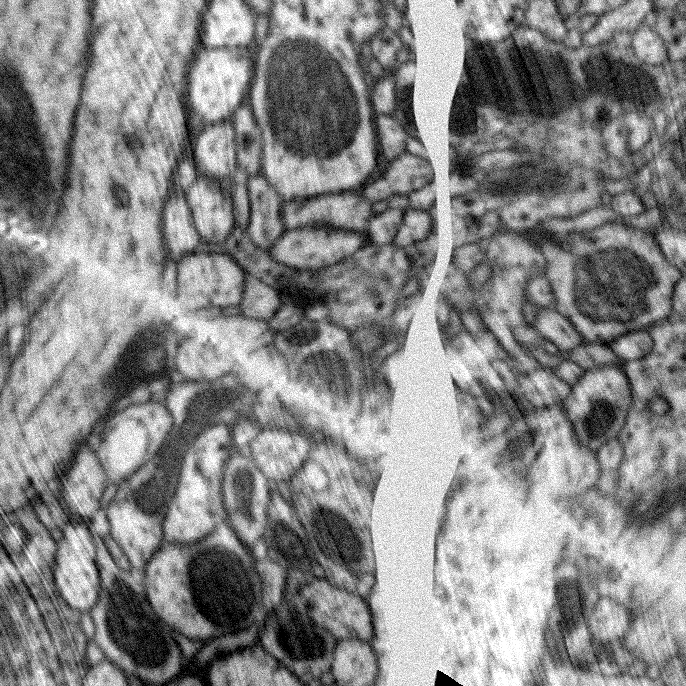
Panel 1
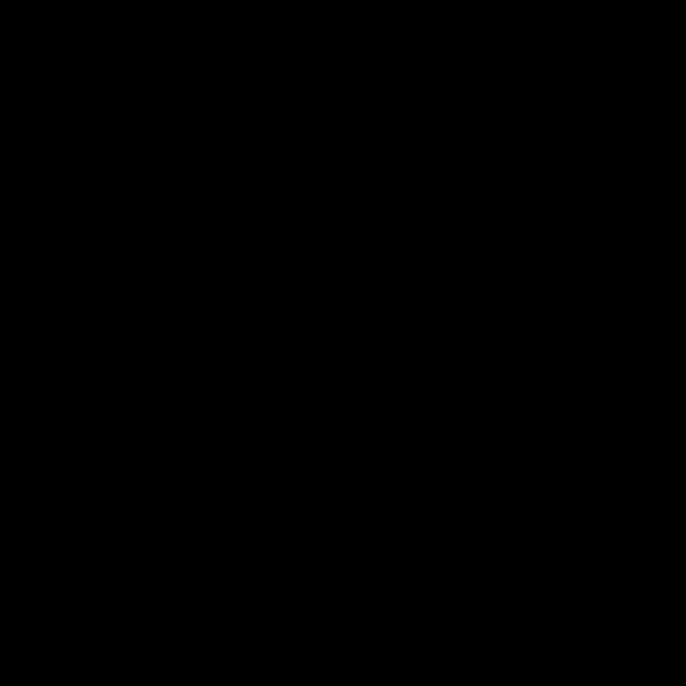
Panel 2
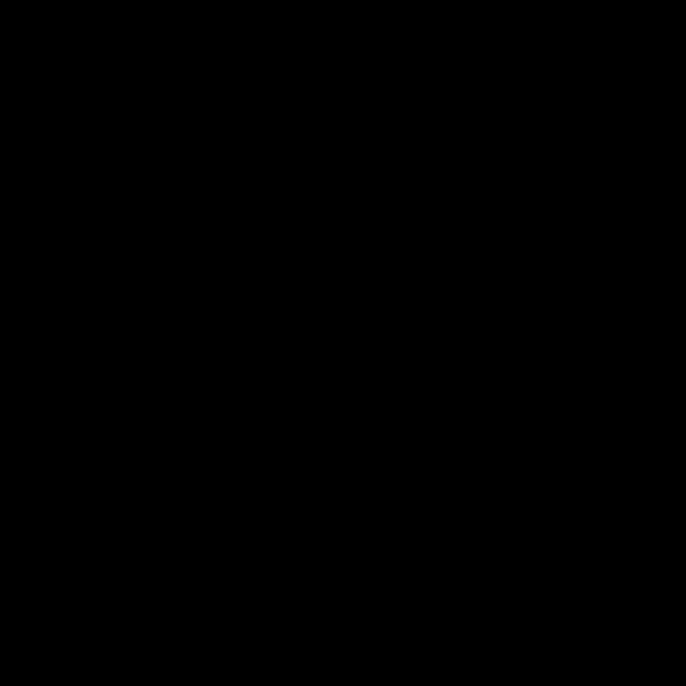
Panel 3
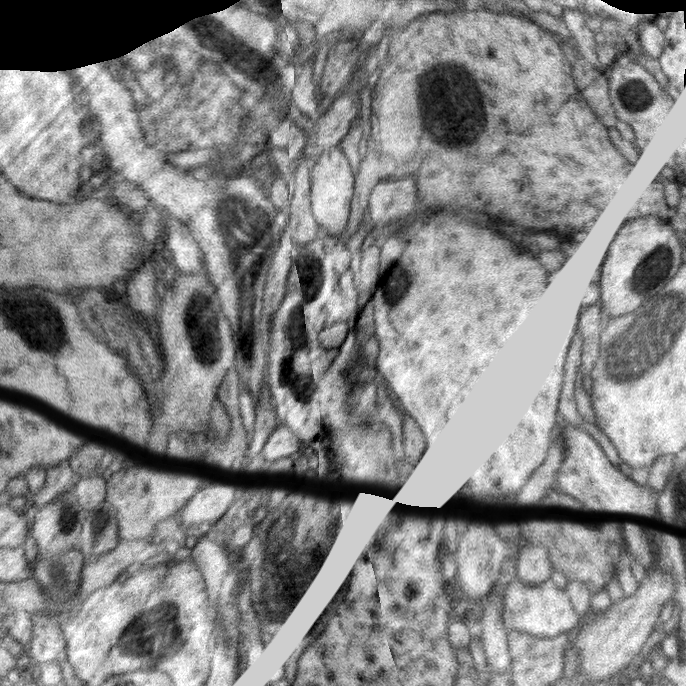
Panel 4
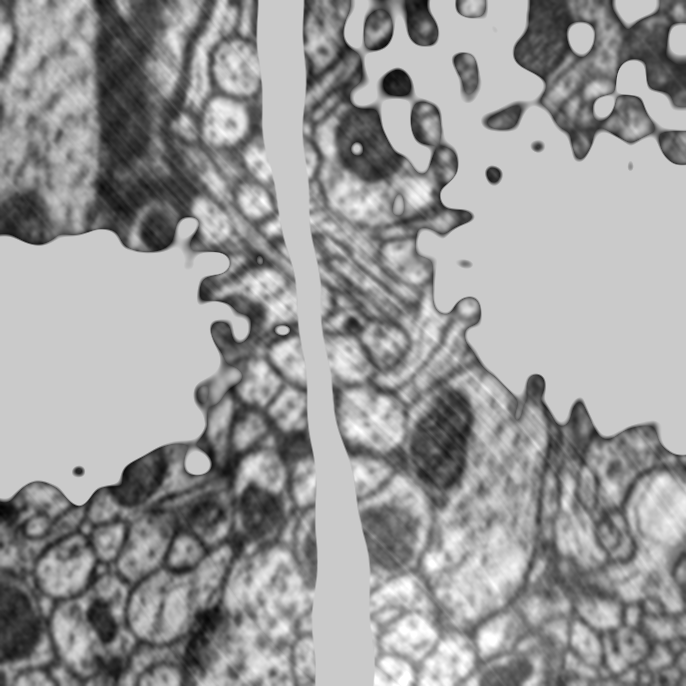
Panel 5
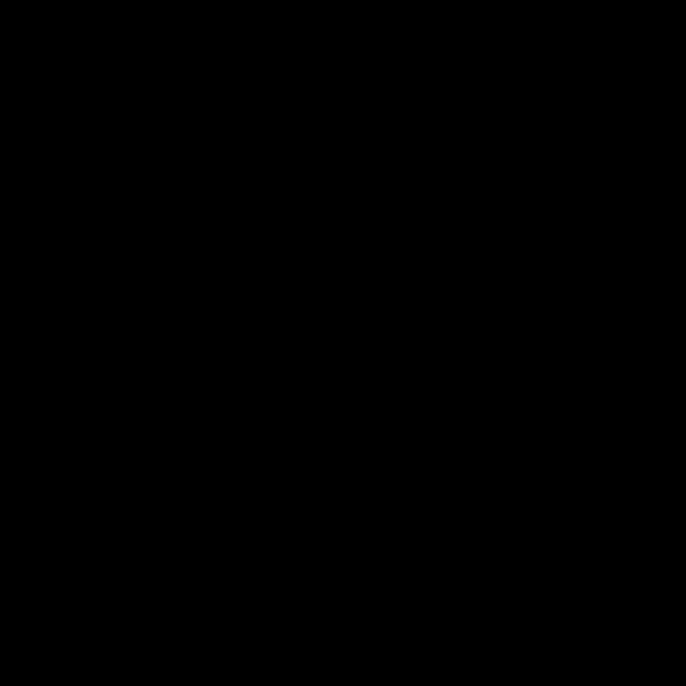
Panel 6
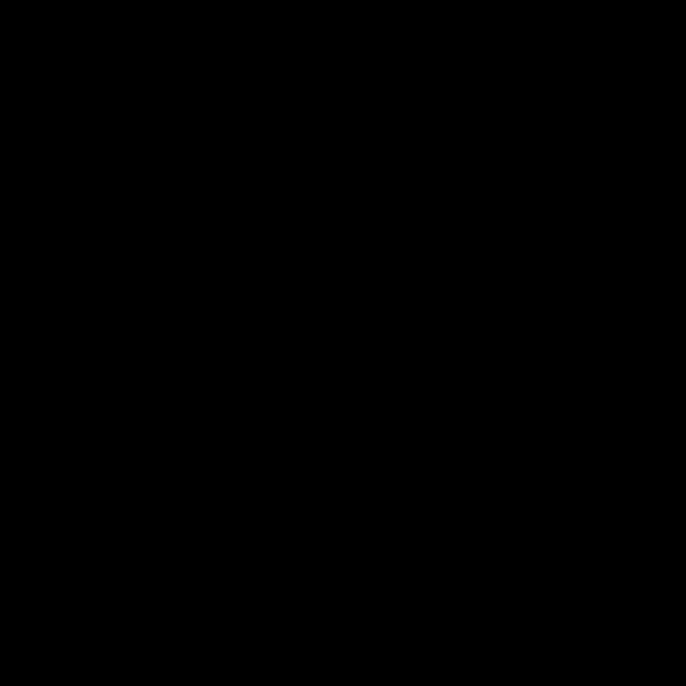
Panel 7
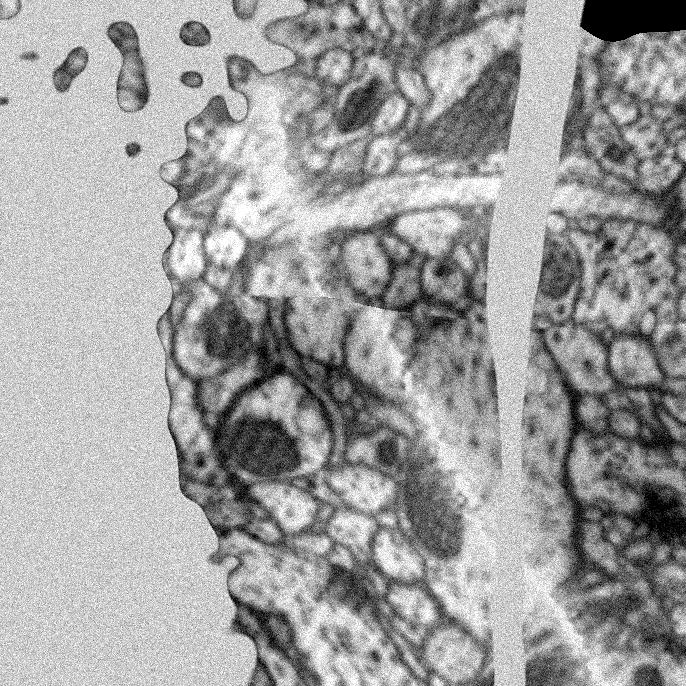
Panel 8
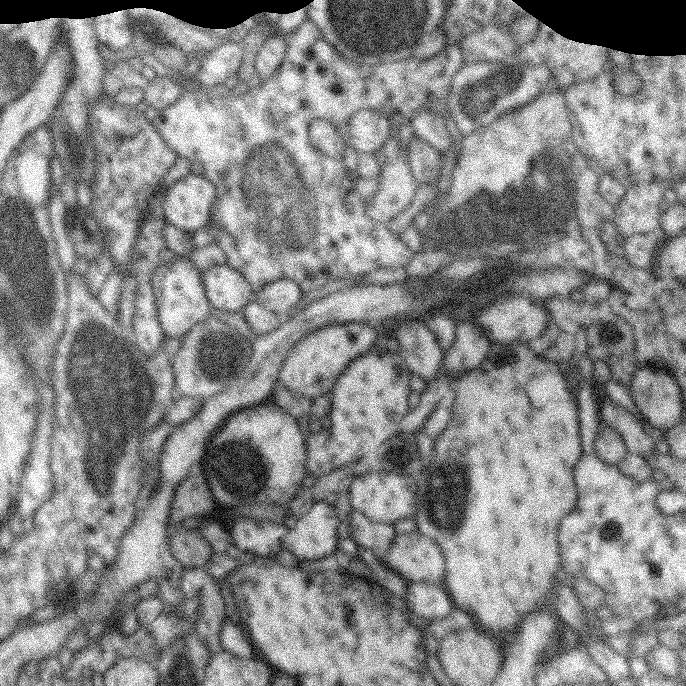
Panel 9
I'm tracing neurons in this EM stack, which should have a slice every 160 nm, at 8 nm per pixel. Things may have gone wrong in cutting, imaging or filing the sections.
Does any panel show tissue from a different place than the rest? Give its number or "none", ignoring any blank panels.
4

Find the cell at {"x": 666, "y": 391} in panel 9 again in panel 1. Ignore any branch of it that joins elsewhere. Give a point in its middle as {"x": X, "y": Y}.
{"x": 599, "y": 402}

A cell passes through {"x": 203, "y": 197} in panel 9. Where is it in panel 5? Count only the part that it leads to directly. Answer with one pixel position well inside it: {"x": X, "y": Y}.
{"x": 238, "y": 69}

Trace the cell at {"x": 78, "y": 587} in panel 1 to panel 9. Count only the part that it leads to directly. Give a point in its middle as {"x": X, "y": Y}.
{"x": 131, "y": 685}

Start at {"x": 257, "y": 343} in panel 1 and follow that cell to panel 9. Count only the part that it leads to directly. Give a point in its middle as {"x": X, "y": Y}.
{"x": 387, "y": 498}

